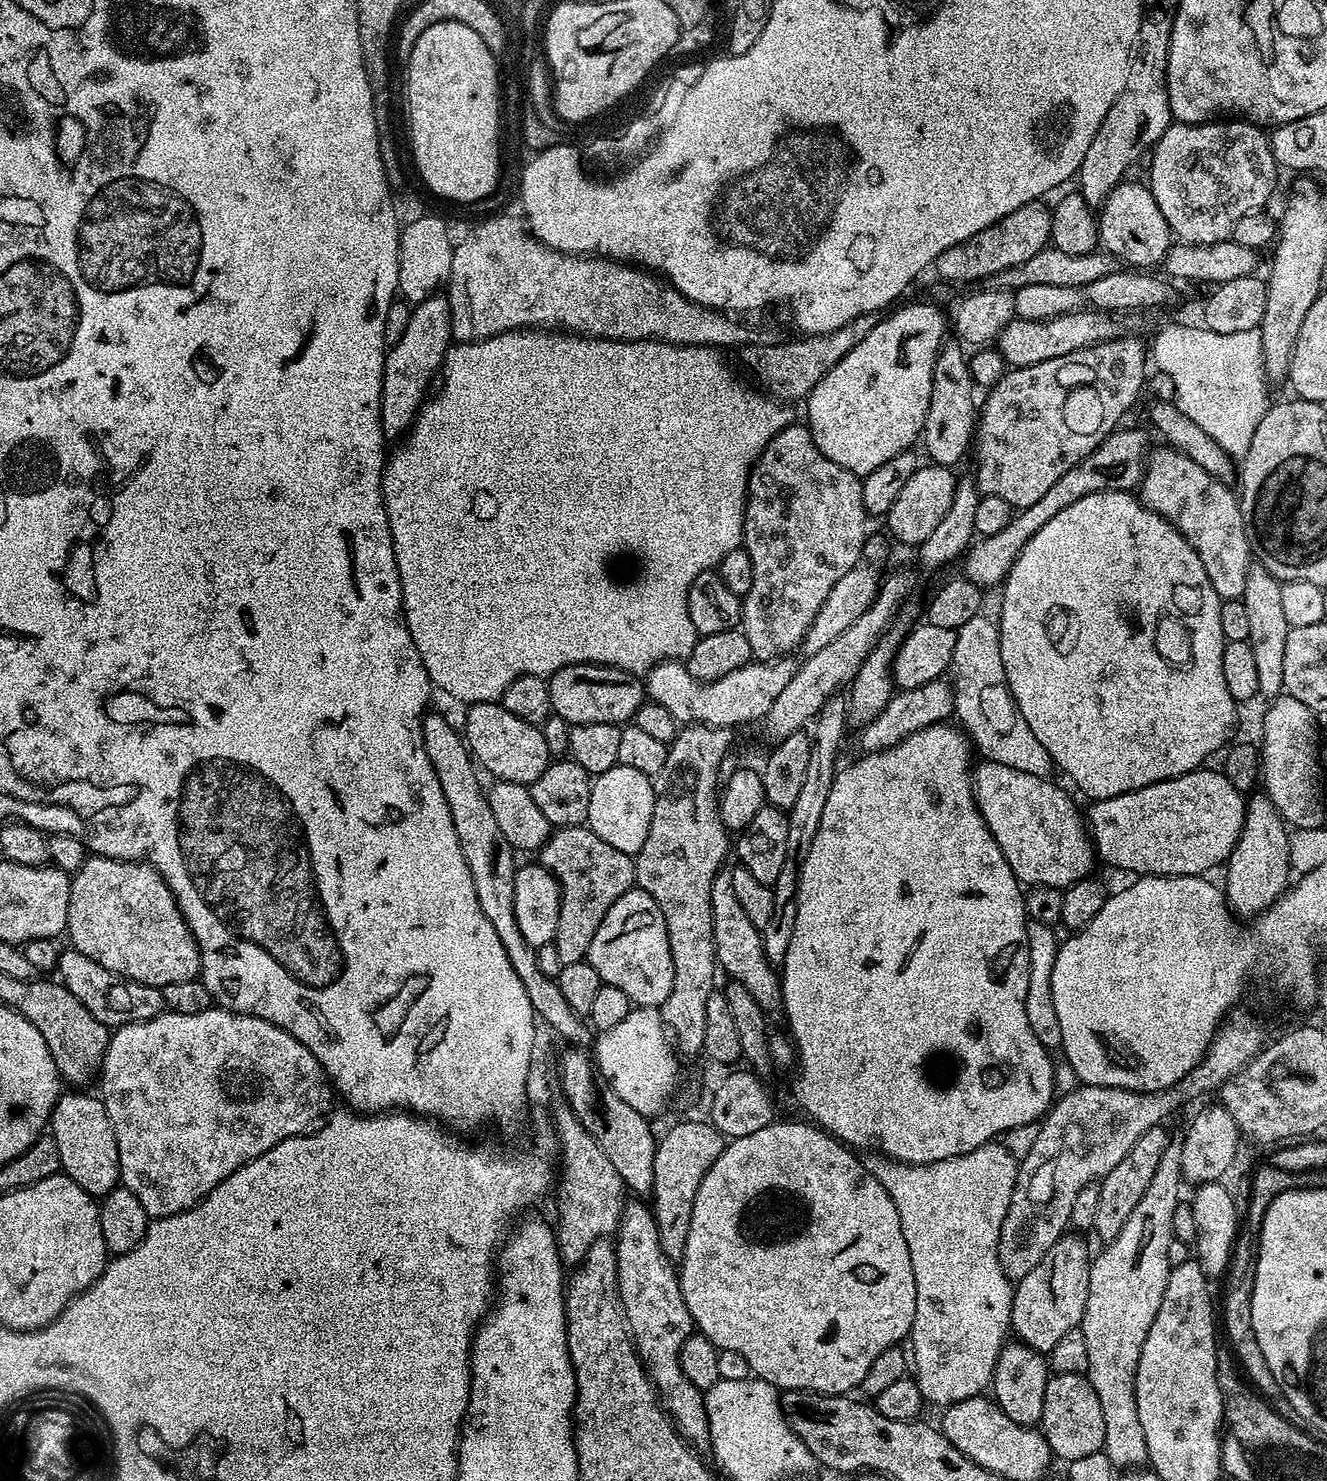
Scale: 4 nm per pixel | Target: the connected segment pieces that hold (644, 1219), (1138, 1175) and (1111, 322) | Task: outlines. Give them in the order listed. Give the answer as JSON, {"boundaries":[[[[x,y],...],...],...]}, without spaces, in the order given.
{"boundaries":[[[[632,1198],[625,1203],[620,1224],[614,1233],[614,1247],[616,1250],[616,1269],[618,1270],[618,1290],[620,1291],[620,1304],[624,1308],[624,1322],[633,1344],[636,1346],[636,1354],[639,1356],[644,1369],[648,1371],[648,1377],[652,1379],[652,1385],[656,1387],[656,1394],[668,1419],[676,1427],[676,1433],[683,1438],[684,1443],[693,1449],[707,1449],[710,1440],[710,1426],[707,1422],[706,1406],[704,1405],[705,1393],[686,1374],[682,1374],[680,1365],[680,1351],[688,1336],[693,1335],[694,1325],[690,1318],[690,1310],[686,1310],[686,1302],[682,1298],[680,1289],[680,1277],[677,1265],[662,1250],[662,1242],[658,1238],[658,1226],[652,1217],[652,1209],[647,1203]]],[[[1160,1126],[1146,1130],[1134,1143],[1133,1149],[1122,1158],[1122,1162],[1099,1181],[1098,1215],[1094,1217],[1094,1232],[1101,1236],[1101,1241],[1118,1238],[1118,1230],[1122,1230],[1122,1226],[1126,1226],[1126,1218],[1130,1218],[1130,1210],[1134,1210],[1134,1206],[1138,1206],[1142,1200],[1142,1194],[1146,1194],[1150,1178],[1154,1178],[1158,1162],[1162,1162],[1162,1154],[1170,1147],[1170,1140],[1163,1130]]],[[[1079,310],[1068,315],[1056,316],[1048,320],[1024,320],[1013,318],[994,340],[995,347],[1005,365],[1025,368],[1050,358],[1062,358],[1107,340],[1135,333],[1136,320],[1132,314],[1113,314],[1097,310]]]]}

